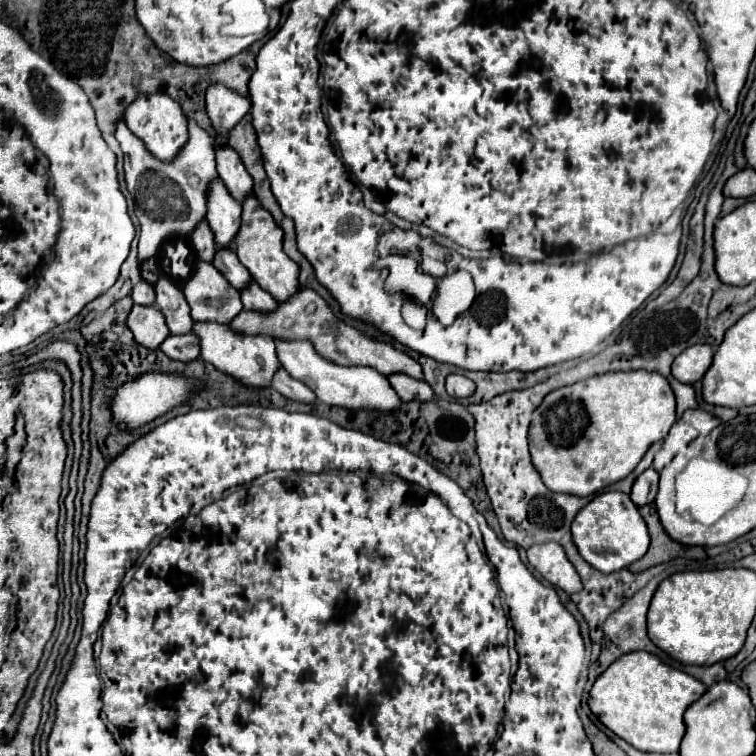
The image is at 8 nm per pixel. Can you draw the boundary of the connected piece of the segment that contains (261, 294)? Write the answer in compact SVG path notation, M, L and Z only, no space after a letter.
M250 281L242 291L240 291L244 309L256 309L256 311L268 311L272 307L276 307L274 297L270 297L270 293L262 291L262 287L256 281Z

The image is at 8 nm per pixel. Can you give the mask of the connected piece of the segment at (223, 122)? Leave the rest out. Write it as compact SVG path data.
M212 83L206 89L206 111L218 131L216 143L226 143L228 131L250 111L250 101L222 83Z

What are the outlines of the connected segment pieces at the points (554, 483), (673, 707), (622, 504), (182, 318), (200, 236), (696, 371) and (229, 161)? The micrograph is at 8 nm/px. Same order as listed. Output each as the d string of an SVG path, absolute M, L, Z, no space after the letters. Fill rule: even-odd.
M618 371L578 381L570 387L560 387L546 395L546 401L534 411L528 443L532 463L550 491L588 497L604 487L624 479L648 451L648 447L664 439L676 421L676 399L668 381L660 373Z
M632 651L618 657L618 661L614 661L596 679L596 683L590 689L588 707L600 719L600 723L604 723L610 731L614 731L620 739L630 743L634 749L646 751L646 753L678 753L682 735L686 731L682 715L694 701L698 701L698 697L704 695L704 691L706 691L706 685L694 679L692 675L668 663L662 663L656 655L650 655L646 651Z
M608 491L596 495L572 521L572 541L586 563L590 563L600 573L616 573L626 569L648 551L650 537L644 519L640 517L636 505L626 493Z
M160 275L154 289L156 289L156 307L164 313L170 333L174 335L190 333L192 331L190 307L186 305L186 297L182 297L182 291L176 285L176 281L166 275Z
M202 221L202 225L198 225L198 229L194 229L194 233L192 233L192 247L194 247L198 259L212 263L216 243L214 243L214 233L206 225L206 221Z
M706 343L694 345L690 349L684 349L672 365L672 377L678 379L680 383L696 383L704 377L706 369L712 363L714 349Z
M218 145L216 147L216 169L222 181L226 183L228 191L234 199L244 201L246 195L252 191L252 177L246 173L246 167L242 165L242 159L238 157L238 151L230 145Z

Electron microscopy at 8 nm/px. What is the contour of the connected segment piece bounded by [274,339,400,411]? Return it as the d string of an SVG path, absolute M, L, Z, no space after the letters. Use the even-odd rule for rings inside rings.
M274 339L276 341L276 353L278 361L284 365L284 369L308 385L318 401L326 405L340 405L348 409L378 409L378 411L392 411L400 405L400 397L394 393L392 385L388 383L386 377L382 377L376 369L362 367L362 365L336 365L328 359L322 359L322 355L316 353L314 345L306 339Z

